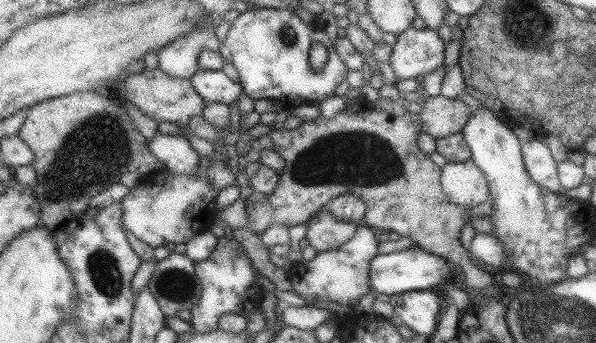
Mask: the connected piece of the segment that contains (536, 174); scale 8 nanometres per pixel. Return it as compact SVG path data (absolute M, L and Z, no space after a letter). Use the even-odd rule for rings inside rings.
M534 137L522 143L521 156L530 180L551 192L561 189L558 182L557 163L544 142Z

